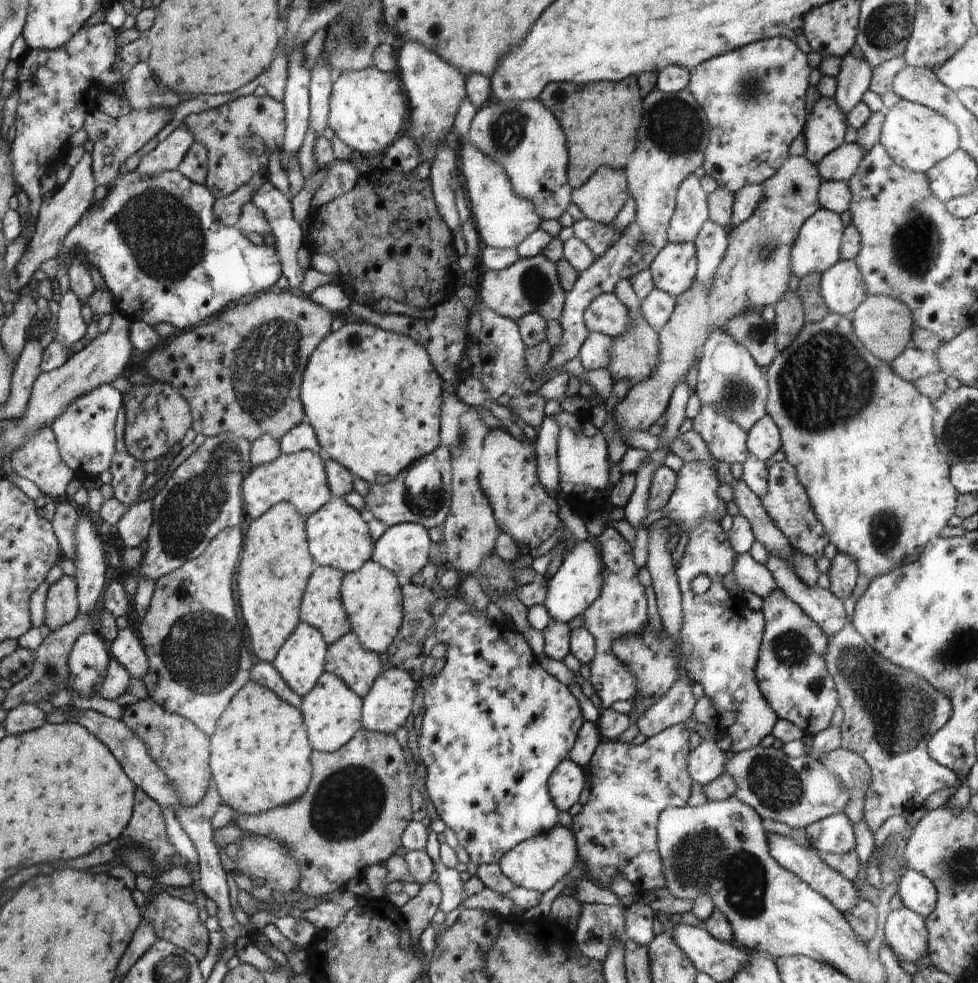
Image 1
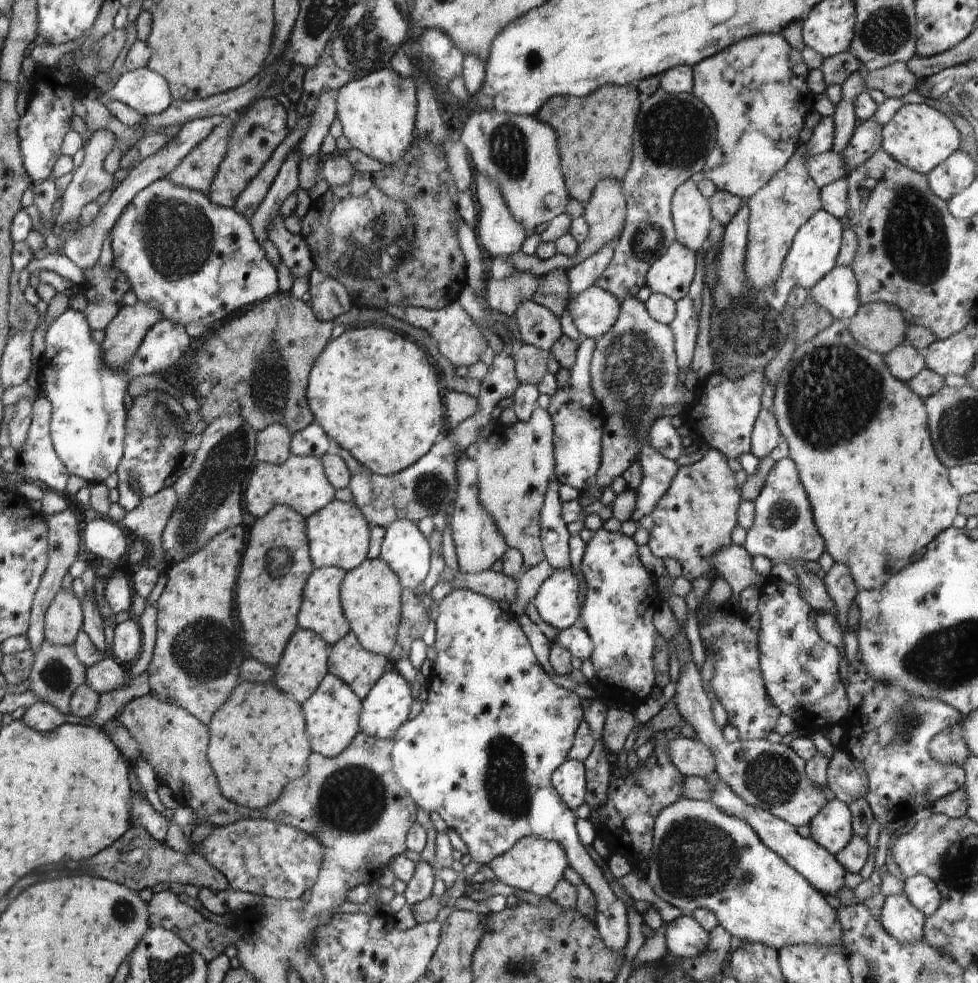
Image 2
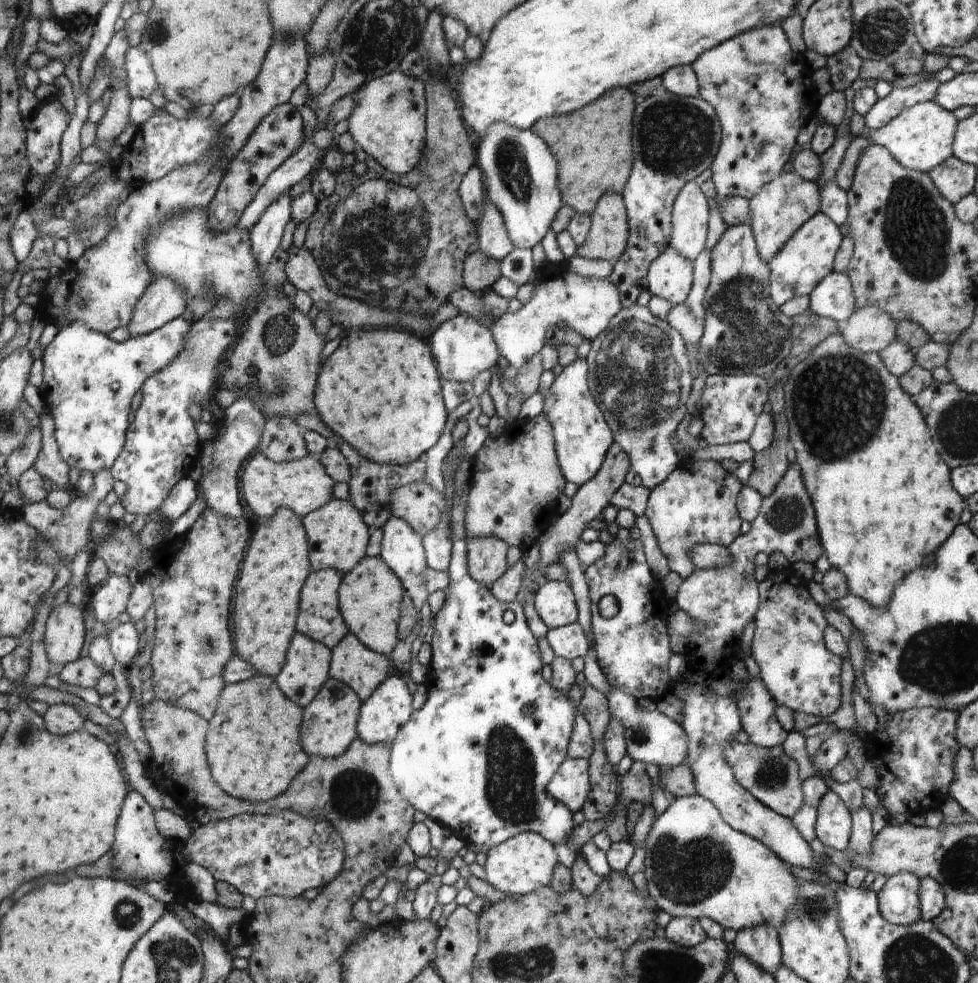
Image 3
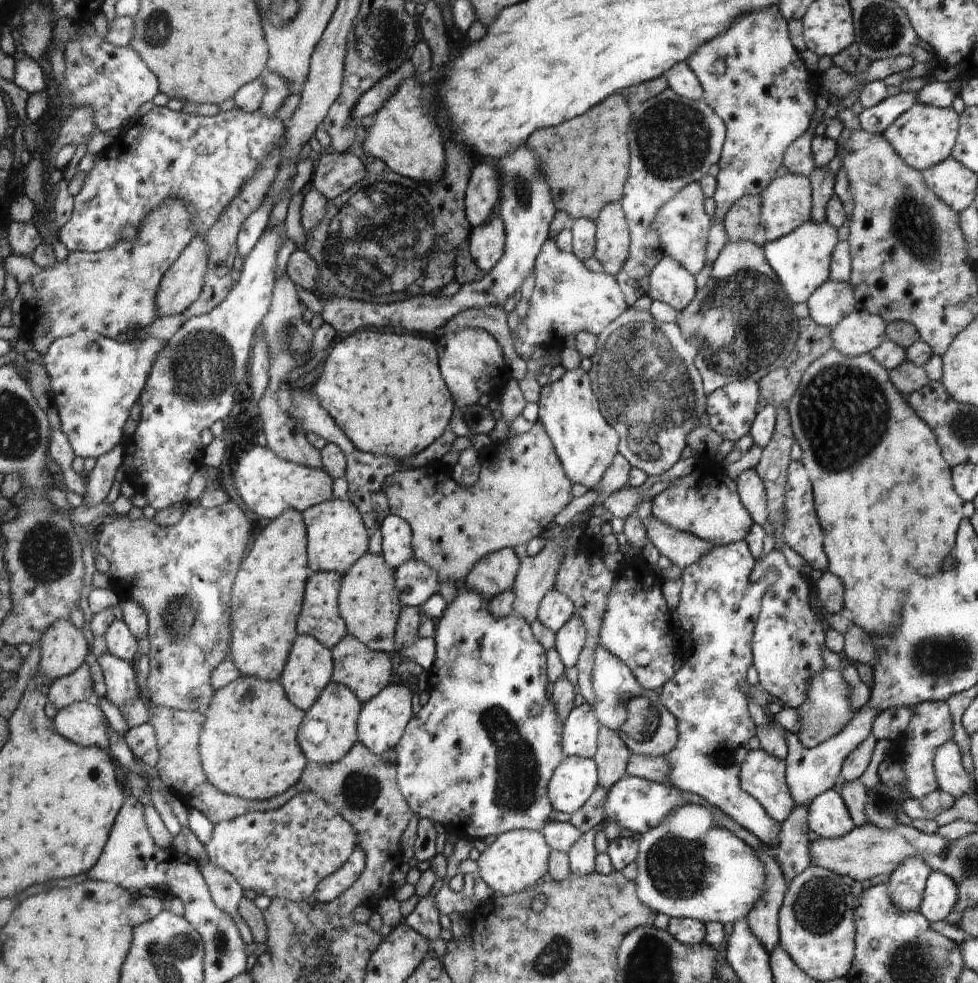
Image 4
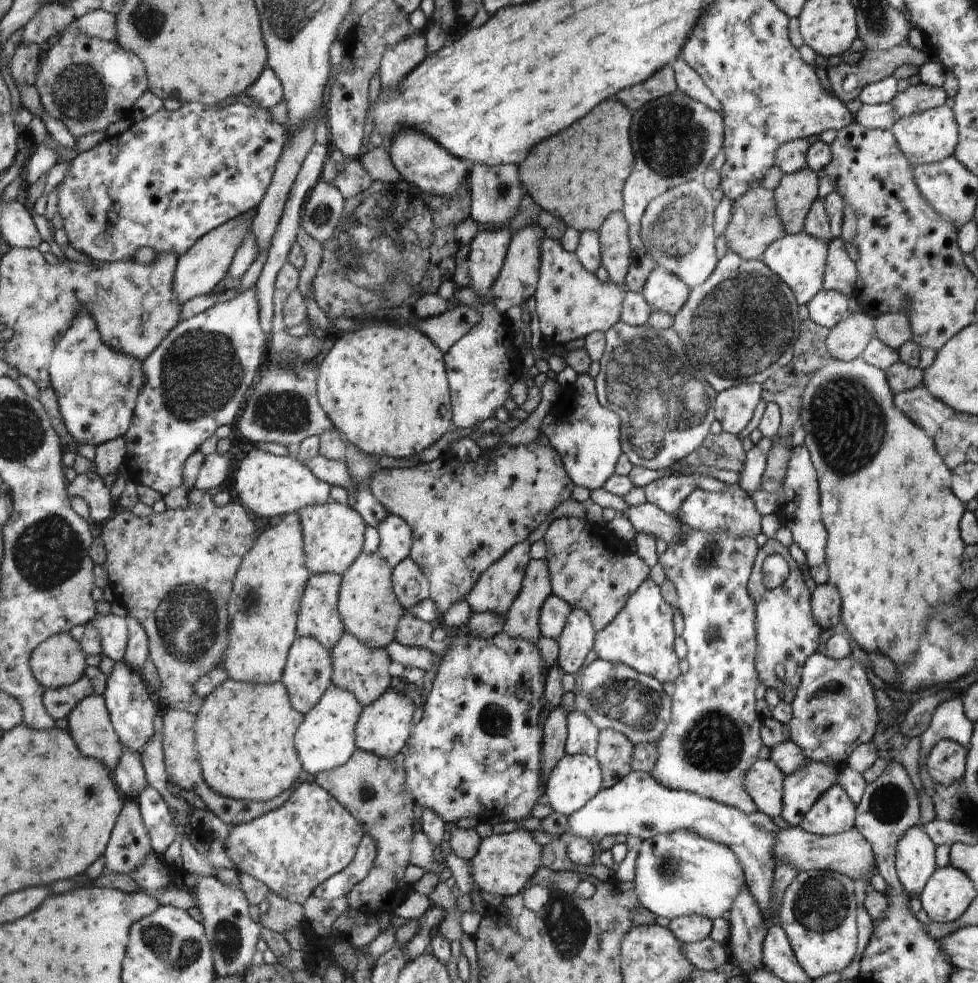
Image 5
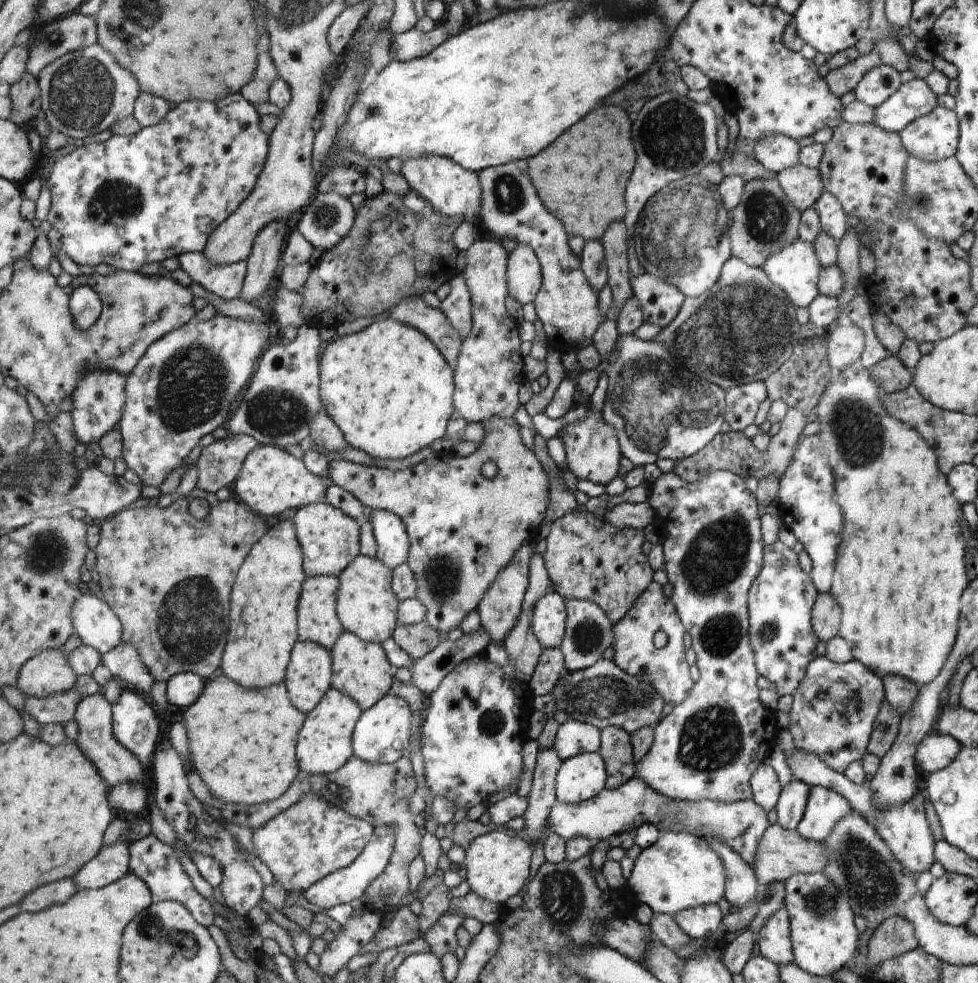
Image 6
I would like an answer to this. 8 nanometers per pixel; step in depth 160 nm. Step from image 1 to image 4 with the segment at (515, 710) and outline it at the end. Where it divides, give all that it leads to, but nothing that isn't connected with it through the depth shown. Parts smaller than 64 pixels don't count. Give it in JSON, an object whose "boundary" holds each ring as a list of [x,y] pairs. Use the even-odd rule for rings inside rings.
{"boundary":[[[460,580],[458,582],[458,594],[456,594],[455,599],[446,607],[444,610],[444,614],[436,621],[435,635],[433,636],[435,642],[435,661],[432,665],[432,668],[428,670],[428,672],[424,676],[423,684],[429,689],[429,700],[428,702],[420,709],[418,713],[416,713],[415,719],[412,719],[406,728],[406,732],[402,736],[401,742],[396,746],[396,752],[398,753],[398,783],[403,796],[407,799],[407,803],[410,805],[412,812],[416,812],[416,814],[420,817],[429,818],[432,822],[437,824],[440,829],[450,830],[459,838],[464,837],[468,838],[471,841],[477,839],[483,839],[486,836],[498,836],[503,835],[505,832],[514,830],[514,829],[528,829],[533,831],[540,831],[541,828],[550,821],[554,821],[554,818],[550,818],[550,814],[552,814],[552,806],[550,806],[550,801],[548,800],[549,796],[546,796],[546,786],[550,786],[550,780],[552,776],[554,776],[554,772],[558,770],[558,766],[563,762],[564,758],[566,758],[566,753],[563,751],[563,721],[560,720],[558,713],[555,711],[554,702],[551,700],[549,696],[548,690],[548,681],[550,678],[546,678],[546,659],[544,658],[544,647],[536,640],[536,637],[533,635],[531,625],[527,620],[524,620],[521,616],[516,616],[514,611],[510,611],[506,616],[496,617],[490,611],[490,600],[484,595],[481,595],[478,591],[471,589],[466,586],[464,580]],[[532,704],[540,704],[542,707],[542,712],[538,714],[538,716],[530,716],[531,706]]]}

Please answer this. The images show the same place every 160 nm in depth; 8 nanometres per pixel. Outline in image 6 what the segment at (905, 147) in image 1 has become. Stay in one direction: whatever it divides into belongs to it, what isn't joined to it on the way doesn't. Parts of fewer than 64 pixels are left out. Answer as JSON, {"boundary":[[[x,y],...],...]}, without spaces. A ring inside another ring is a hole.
{"boundary":[[[937,106],[932,112],[908,124],[899,136],[910,156],[940,161],[956,156],[959,148],[959,118],[954,110]]]}

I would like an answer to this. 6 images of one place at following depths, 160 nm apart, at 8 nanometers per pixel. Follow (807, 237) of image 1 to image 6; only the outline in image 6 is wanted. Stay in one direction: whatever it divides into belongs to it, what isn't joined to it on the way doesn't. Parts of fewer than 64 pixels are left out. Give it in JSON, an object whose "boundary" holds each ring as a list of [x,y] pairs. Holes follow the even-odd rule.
{"boundary":[[[798,240],[776,252],[763,266],[764,273],[787,293],[796,308],[809,307],[818,298],[816,282],[822,266],[816,254],[813,244]]]}

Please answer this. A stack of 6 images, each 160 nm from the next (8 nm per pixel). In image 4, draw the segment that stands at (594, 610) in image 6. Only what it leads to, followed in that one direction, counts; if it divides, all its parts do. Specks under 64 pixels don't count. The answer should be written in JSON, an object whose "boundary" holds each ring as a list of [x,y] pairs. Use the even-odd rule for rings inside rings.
{"boundary":[[[576,614],[572,615],[571,619],[560,630],[555,632],[555,645],[553,647],[558,652],[566,669],[578,662],[586,644],[586,625]]]}

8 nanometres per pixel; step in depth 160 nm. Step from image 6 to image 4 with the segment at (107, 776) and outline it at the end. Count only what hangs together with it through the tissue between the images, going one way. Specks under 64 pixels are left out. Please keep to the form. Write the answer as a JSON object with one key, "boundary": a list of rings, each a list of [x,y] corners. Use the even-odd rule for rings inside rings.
{"boundary":[[[93,694],[90,700],[78,701],[60,710],[54,718],[56,728],[82,746],[109,750],[108,722],[97,705],[98,701],[99,698]]]}

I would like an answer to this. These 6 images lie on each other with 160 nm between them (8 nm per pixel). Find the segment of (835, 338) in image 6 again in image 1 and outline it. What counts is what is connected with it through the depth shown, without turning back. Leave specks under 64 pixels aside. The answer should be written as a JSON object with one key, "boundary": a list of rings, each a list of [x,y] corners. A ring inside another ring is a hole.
{"boundary":[[[867,295],[850,317],[854,321],[856,336],[863,341],[863,345],[880,360],[888,363],[903,354],[916,327],[909,306],[891,296]]]}

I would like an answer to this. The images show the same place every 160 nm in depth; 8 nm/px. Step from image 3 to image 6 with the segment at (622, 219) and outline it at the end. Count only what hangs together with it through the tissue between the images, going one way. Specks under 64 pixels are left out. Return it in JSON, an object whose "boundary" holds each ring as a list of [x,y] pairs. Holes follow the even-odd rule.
{"boundary":[[[616,221],[607,228],[602,236],[605,262],[608,268],[608,286],[611,289],[613,307],[623,312],[628,298],[632,296],[630,272],[628,272],[628,246],[626,246],[626,225]]]}

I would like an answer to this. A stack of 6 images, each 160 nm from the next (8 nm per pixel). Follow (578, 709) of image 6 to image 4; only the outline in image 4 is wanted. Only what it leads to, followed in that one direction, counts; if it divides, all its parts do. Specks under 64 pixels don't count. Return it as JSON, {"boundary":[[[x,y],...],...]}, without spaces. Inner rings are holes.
{"boundary":[[[599,640],[593,654],[593,691],[595,692],[595,702],[592,704],[592,708],[600,726],[604,725],[615,730],[634,755],[664,757],[679,742],[678,721],[666,705],[662,704],[660,694],[652,689],[644,688],[628,665],[624,664],[616,655],[608,652],[608,649],[605,649]]]}

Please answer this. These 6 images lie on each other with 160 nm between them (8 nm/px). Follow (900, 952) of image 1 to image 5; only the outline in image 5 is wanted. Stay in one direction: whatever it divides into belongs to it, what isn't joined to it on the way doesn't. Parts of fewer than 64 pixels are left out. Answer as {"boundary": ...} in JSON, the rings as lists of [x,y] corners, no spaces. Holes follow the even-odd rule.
{"boundary":[[[921,825],[909,828],[898,841],[895,864],[898,869],[899,881],[910,898],[920,896],[927,886],[926,882],[938,870],[934,864],[934,844],[922,832]]]}

